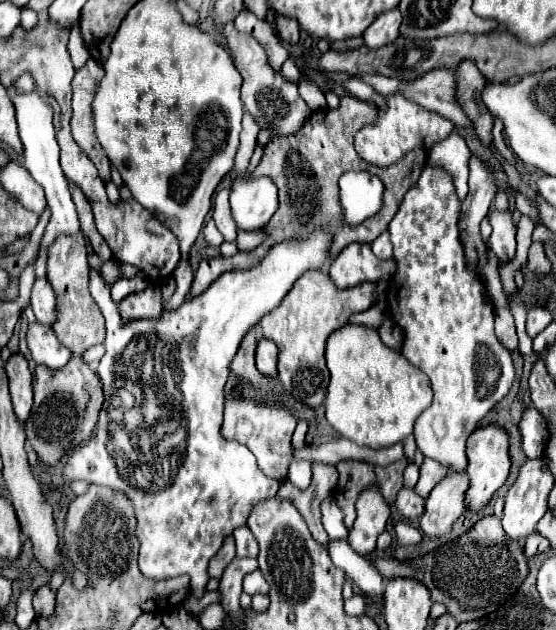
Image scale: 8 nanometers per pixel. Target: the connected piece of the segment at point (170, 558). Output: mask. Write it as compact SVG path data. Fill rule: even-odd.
M317 227L305 239L287 239L283 243L277 243L269 249L269 253L259 265L245 271L223 273L205 293L185 301L181 307L173 311L163 311L159 319L123 321L123 317L119 315L119 307L111 297L111 285L103 279L99 269L89 269L89 291L95 303L99 305L105 317L105 327L107 327L107 337L105 337L107 351L101 357L99 367L97 367L97 373L103 381L105 405L99 415L95 437L87 441L85 445L77 447L69 455L63 475L67 481L85 479L89 483L121 489L133 501L135 517L137 517L137 537L141 541L139 569L143 571L143 575L147 575L147 579L161 581L161 579L173 579L179 575L189 575L193 595L203 597L207 581L209 581L209 575L207 575L209 559L219 551L223 539L235 527L243 527L247 523L247 515L251 513L251 507L255 507L255 503L275 497L279 489L279 481L265 477L257 469L255 457L245 445L227 443L221 437L223 403L225 403L223 387L229 377L229 363L239 349L243 335L247 335L247 331L251 331L251 327L255 327L265 313L269 313L281 303L281 299L289 293L293 283L307 269L321 269L331 259L331 243L333 243L333 235L329 233L327 227ZM147 375L159 377L161 383L167 385L167 389L179 389L179 393L183 395L183 407L187 407L187 447L175 475L171 475L171 471L165 473L163 467L157 469L157 465L155 467L133 465L133 463L145 463L143 457L135 455L133 449L117 451L117 447L111 443L109 407L111 407L115 391L119 389L121 377L145 377L145 383L147 383Z

